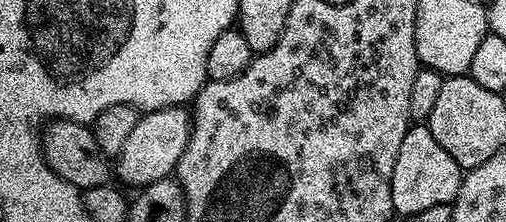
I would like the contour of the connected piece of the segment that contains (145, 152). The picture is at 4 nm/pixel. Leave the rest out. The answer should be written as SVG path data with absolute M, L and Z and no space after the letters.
M173 107L145 112L134 131L130 131L130 139L126 139L126 147L122 147L115 162L115 172L117 169L121 179L128 185L136 185L135 187L171 178L176 172L176 164L182 157L182 151L186 151L186 143L191 134L192 119L187 108Z

